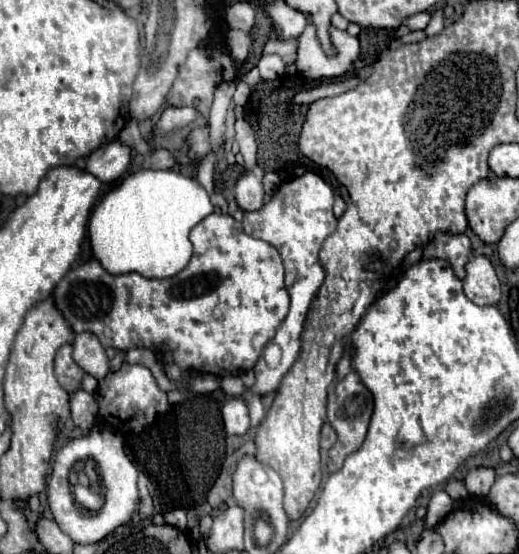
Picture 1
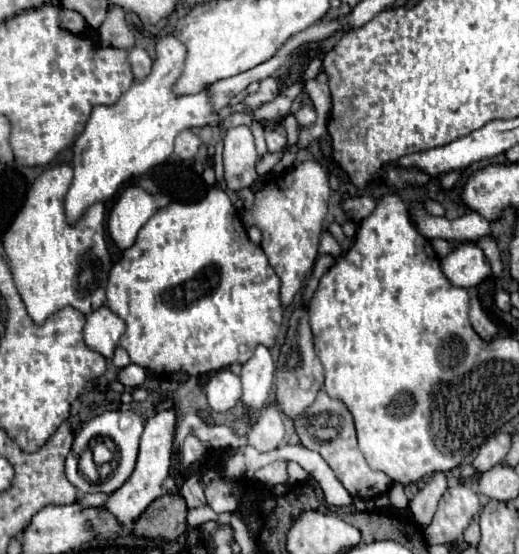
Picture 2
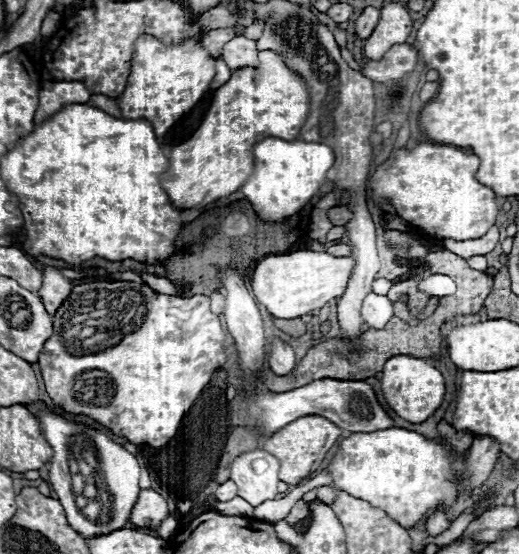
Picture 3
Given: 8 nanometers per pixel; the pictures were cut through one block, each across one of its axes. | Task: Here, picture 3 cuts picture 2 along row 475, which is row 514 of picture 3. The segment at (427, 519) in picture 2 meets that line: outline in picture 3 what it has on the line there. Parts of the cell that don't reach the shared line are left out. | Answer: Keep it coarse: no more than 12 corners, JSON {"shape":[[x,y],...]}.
{"shape":[[434,512],[426,520],[430,536],[446,532],[450,522],[444,512]]}

